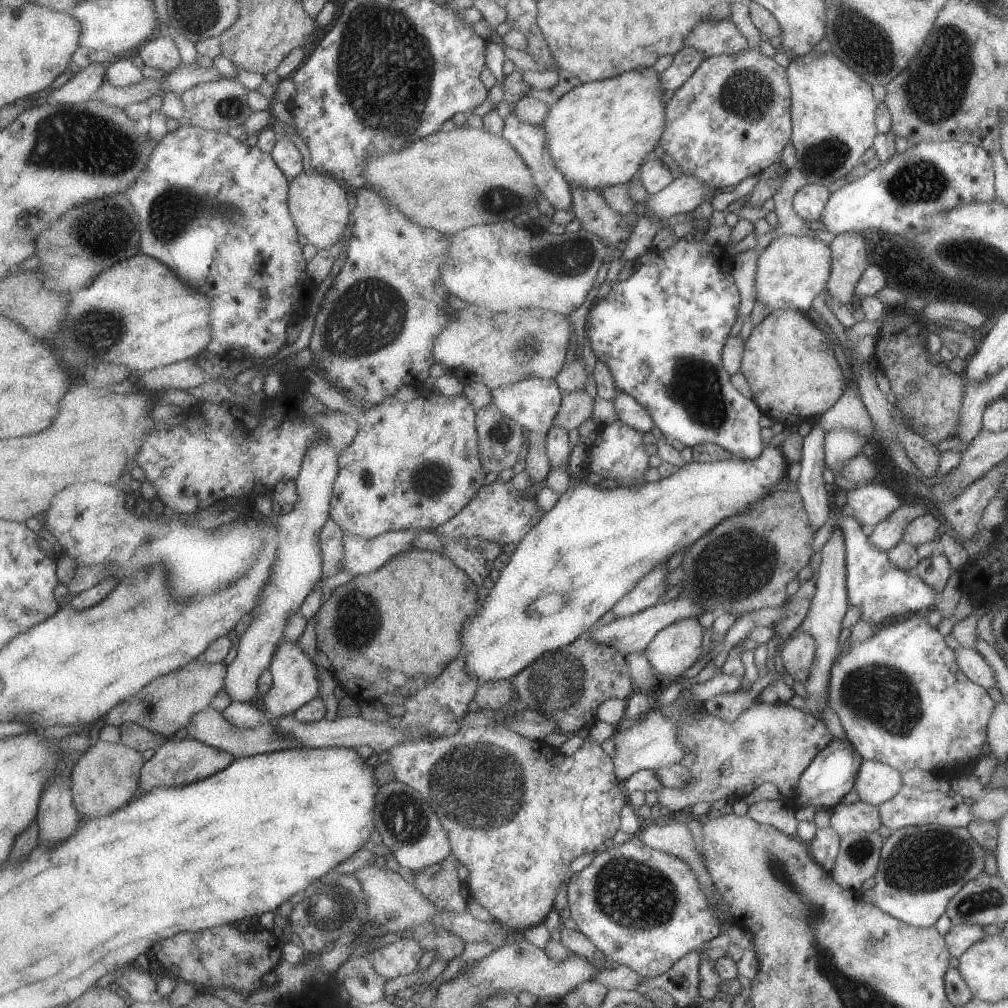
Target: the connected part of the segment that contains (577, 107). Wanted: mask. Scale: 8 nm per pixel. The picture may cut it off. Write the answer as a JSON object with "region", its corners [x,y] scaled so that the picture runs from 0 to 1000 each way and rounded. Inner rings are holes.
{"region":[[[648,66],[623,69],[609,77],[577,82],[548,104],[548,111],[540,125],[544,129],[546,149],[552,157],[552,163],[566,183],[595,189],[601,185],[625,182],[629,173],[638,169],[638,163],[643,162],[661,127],[661,99],[670,92],[659,91],[654,77],[655,73]]]}

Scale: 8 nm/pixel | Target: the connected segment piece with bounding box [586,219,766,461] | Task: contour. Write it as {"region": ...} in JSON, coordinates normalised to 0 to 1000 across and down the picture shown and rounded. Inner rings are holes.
{"region":[[[688,218],[681,221],[683,226],[683,232],[686,232],[688,236],[683,238],[682,234],[674,235],[671,238],[669,244],[655,248],[653,246],[645,246],[638,252],[632,259],[630,259],[629,271],[621,279],[611,279],[607,283],[605,290],[599,296],[593,298],[589,297],[587,304],[582,312],[582,334],[585,338],[587,347],[593,357],[596,357],[606,367],[606,371],[610,377],[610,383],[617,389],[622,389],[625,393],[628,393],[639,405],[642,405],[647,417],[656,427],[660,433],[660,437],[667,439],[668,437],[675,437],[680,442],[690,443],[692,440],[712,440],[716,442],[718,446],[722,446],[724,450],[730,452],[730,454],[736,454],[736,456],[750,456],[758,443],[759,438],[754,434],[754,415],[756,415],[756,408],[754,404],[749,400],[747,395],[740,395],[737,393],[724,378],[725,372],[720,369],[720,365],[717,364],[716,359],[716,345],[718,345],[718,339],[724,332],[724,325],[730,314],[732,313],[735,292],[730,284],[726,269],[726,255],[720,250],[720,247],[713,242],[706,242],[700,238],[700,232],[702,224],[701,218]],[[690,220],[692,224],[692,230],[688,232],[687,222]]]}

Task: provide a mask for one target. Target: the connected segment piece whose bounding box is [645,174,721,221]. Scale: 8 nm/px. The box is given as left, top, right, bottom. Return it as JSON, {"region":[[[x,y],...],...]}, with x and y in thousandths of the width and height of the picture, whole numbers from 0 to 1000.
{"region":[[[677,173],[659,188],[645,192],[640,204],[643,204],[645,210],[655,216],[655,219],[663,219],[666,214],[688,209],[700,198],[706,200],[714,191],[714,188],[702,187],[692,177]]]}

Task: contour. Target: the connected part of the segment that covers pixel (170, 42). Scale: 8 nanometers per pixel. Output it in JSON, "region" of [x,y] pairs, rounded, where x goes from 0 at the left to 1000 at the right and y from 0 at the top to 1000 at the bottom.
{"region":[[[159,34],[151,42],[145,42],[139,49],[139,56],[143,57],[145,63],[157,69],[171,71],[183,65],[179,48],[171,36]]]}

